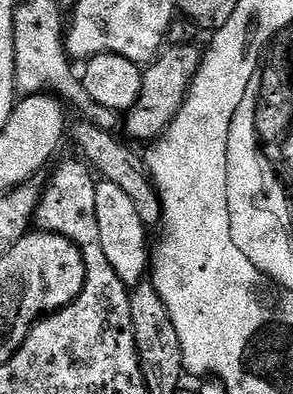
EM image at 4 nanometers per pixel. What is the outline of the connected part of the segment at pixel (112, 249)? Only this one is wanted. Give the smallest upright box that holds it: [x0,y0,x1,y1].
[95,180,151,287]

